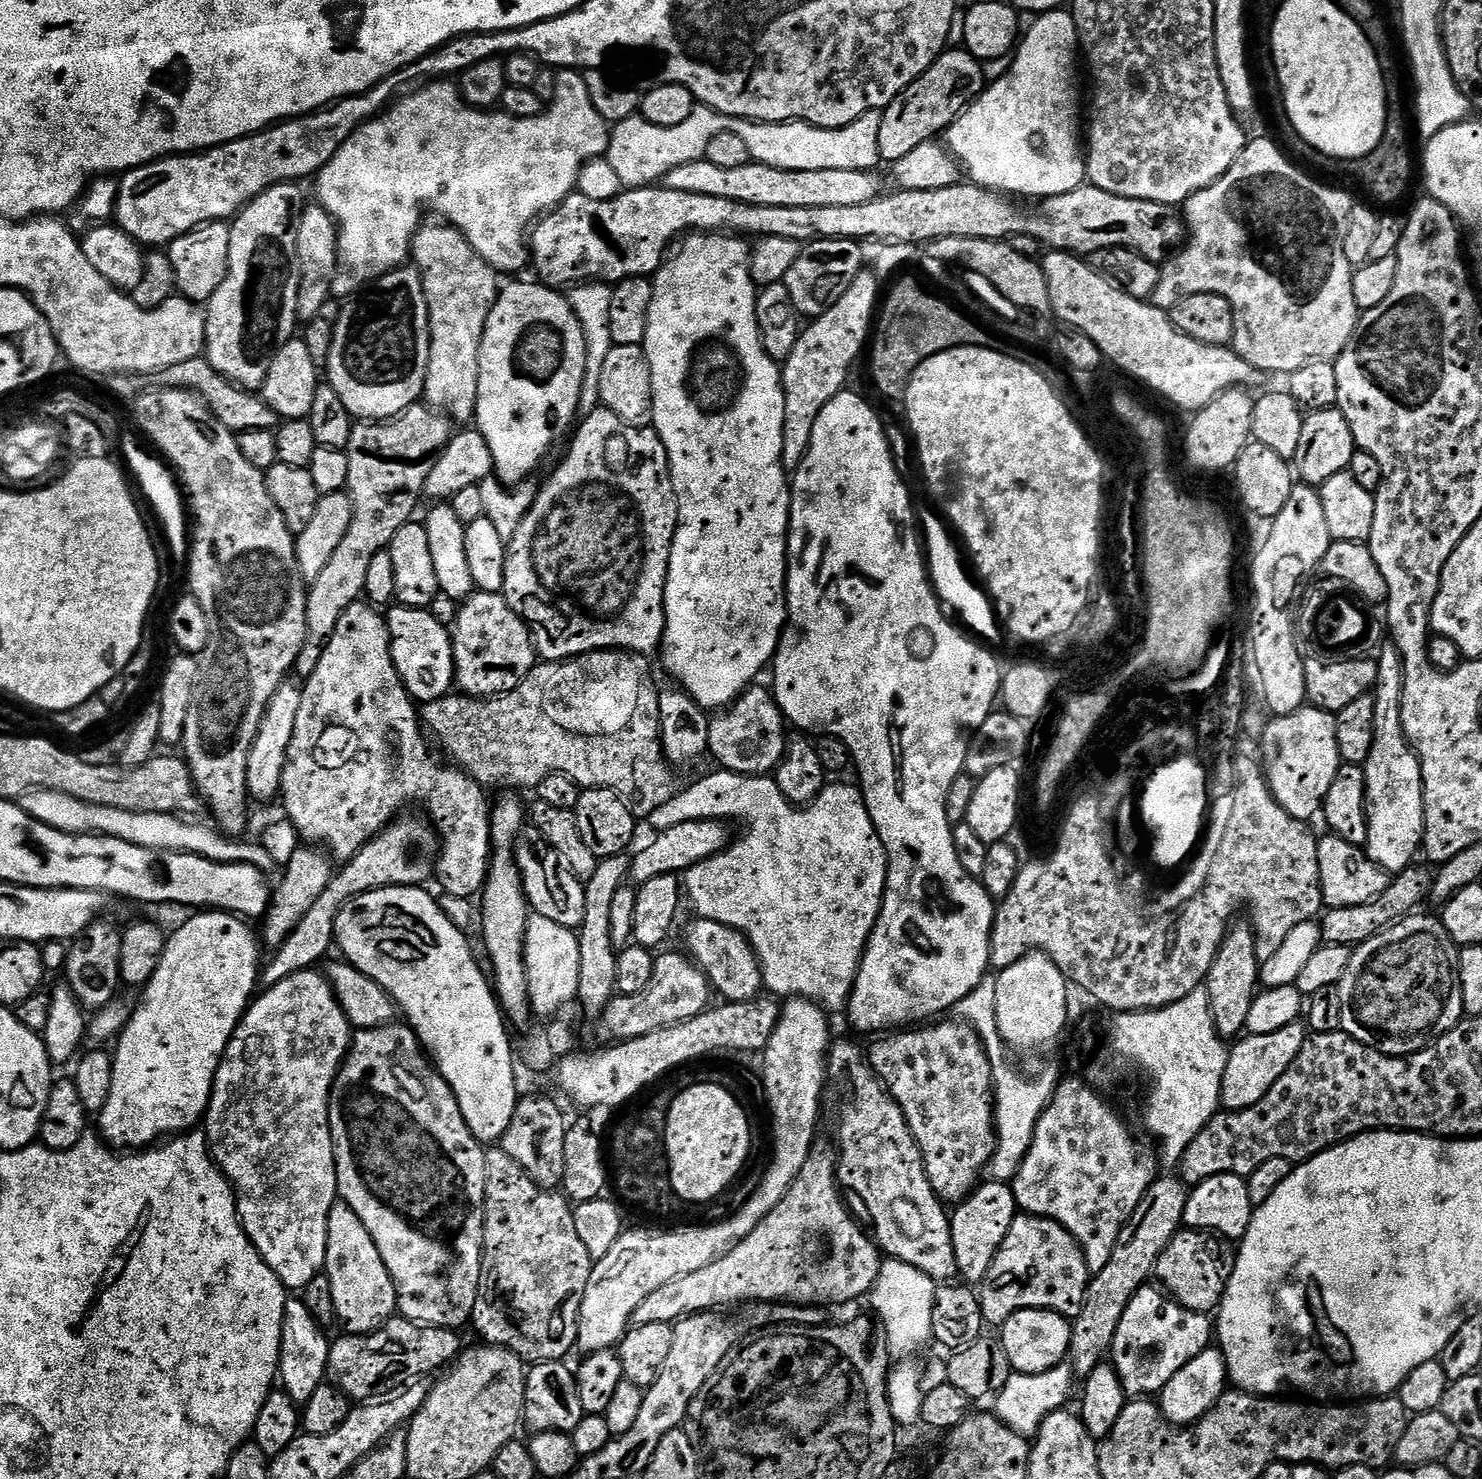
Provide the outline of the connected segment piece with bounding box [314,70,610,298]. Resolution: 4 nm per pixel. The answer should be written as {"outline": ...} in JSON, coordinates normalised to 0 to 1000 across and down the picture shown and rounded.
{"outline":[[[389,47],[377,49],[377,64],[368,76],[360,80],[351,80],[339,74],[318,73],[310,66],[310,59],[302,53],[291,54],[271,64],[256,78],[236,91],[228,104],[212,120],[213,137],[217,138],[227,150],[228,169],[224,200],[238,200],[261,184],[273,181],[286,141],[292,141],[297,145],[295,147],[309,155],[335,185],[350,183],[354,176],[355,178],[355,158],[365,146],[389,130],[393,112],[410,103],[411,91],[412,85],[401,74],[398,61],[395,61],[393,51]]]}

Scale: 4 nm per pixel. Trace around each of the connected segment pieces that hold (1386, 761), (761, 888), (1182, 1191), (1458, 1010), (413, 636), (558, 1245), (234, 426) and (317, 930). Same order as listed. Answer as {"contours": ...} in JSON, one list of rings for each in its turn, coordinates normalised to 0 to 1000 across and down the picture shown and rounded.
{"contours":[[[[937,434],[928,446],[930,458],[927,466],[927,504],[924,504],[924,513],[920,517],[922,523],[922,550],[923,551],[923,569],[922,575],[926,583],[937,591],[953,586],[953,581],[959,575],[961,569],[961,529],[958,514],[955,512],[946,491],[946,461],[947,448],[942,442],[941,435]]],[[[482,521],[478,525],[475,525],[473,527],[470,527],[464,533],[457,535],[449,545],[444,545],[441,550],[439,552],[439,557],[443,563],[452,561],[452,558],[460,558],[460,556],[468,556],[469,554],[500,554],[505,561],[502,563],[502,566],[499,569],[495,570],[489,574],[485,579],[480,579],[478,581],[471,583],[464,590],[461,590],[460,598],[463,601],[463,606],[467,608],[467,611],[470,613],[469,619],[476,622],[487,623],[495,629],[498,629],[507,638],[507,641],[510,646],[513,648],[513,657],[516,659],[516,668],[522,674],[527,675],[542,675],[553,677],[557,682],[561,682],[572,682],[572,676],[575,673],[575,668],[578,666],[578,659],[580,656],[580,648],[583,647],[583,641],[586,639],[587,632],[591,625],[591,621],[594,617],[594,613],[596,609],[596,601],[599,600],[599,578],[596,574],[596,570],[592,567],[590,556],[584,548],[583,537],[577,529],[575,530],[561,530],[559,529],[550,541],[545,545],[534,544],[525,534],[523,527],[520,524],[518,525],[501,525],[497,522],[489,522]]],[[[794,794],[783,794],[778,799],[773,807],[771,807],[771,813],[768,813],[757,834],[754,834],[749,853],[735,865],[734,876],[730,886],[723,893],[723,904],[719,918],[727,931],[735,930],[742,922],[746,922],[750,913],[752,902],[754,902],[754,894],[757,894],[757,888],[760,888],[760,883],[762,883],[762,878],[778,865],[784,845],[787,845],[797,832],[802,805],[802,801]]],[[[953,618],[949,619],[943,624],[937,625],[934,629],[930,630],[927,634],[922,636],[921,638],[914,639],[912,647],[910,649],[910,653],[903,666],[906,676],[905,696],[909,700],[913,700],[916,705],[930,709],[933,714],[953,714],[955,711],[959,711],[960,709],[963,709],[967,703],[969,703],[972,700],[975,700],[978,696],[982,694],[989,687],[988,681],[987,680],[987,667],[984,661],[985,641],[978,634],[978,632],[976,632],[974,621],[969,620],[968,622],[966,619],[958,619],[959,618]]],[[[265,410],[261,412],[260,419],[265,447],[275,470],[284,477],[303,470],[308,461],[304,427],[292,418],[291,413],[285,411]]],[[[330,776],[327,782],[327,850],[324,854],[324,869],[318,886],[318,897],[321,897],[327,909],[344,913],[354,921],[366,922],[368,920],[380,920],[381,916],[389,911],[391,884],[401,854],[393,837],[390,837],[387,815],[377,805],[360,800],[358,794],[355,794],[355,791],[352,791],[352,788],[350,788],[350,786],[347,786],[339,776]]],[[[137,240],[128,242],[128,245],[120,245],[120,247],[115,247],[107,253],[107,257],[112,262],[125,262],[132,268],[136,268],[139,275],[152,288],[152,291],[163,293],[166,291],[184,291],[187,289],[186,278],[182,275],[172,264],[157,260],[149,252],[146,252],[143,245]]],[[[268,554],[262,558],[258,563],[256,563],[248,571],[241,579],[238,579],[237,581],[231,585],[232,587],[226,590],[223,596],[223,599],[220,599],[220,602],[217,602],[216,606],[212,609],[212,613],[209,613],[209,615],[206,615],[206,618],[204,621],[204,623],[201,623],[201,626],[198,626],[198,629],[196,632],[196,634],[193,634],[193,637],[190,637],[189,641],[186,642],[183,644],[184,650],[179,651],[177,654],[177,665],[178,668],[184,668],[188,667],[188,664],[190,664],[193,661],[196,661],[196,659],[201,659],[206,657],[214,654],[213,651],[221,645],[223,641],[225,641],[225,634],[227,632],[227,621],[230,615],[235,612],[240,606],[244,606],[245,603],[248,603],[252,600],[280,600],[281,599],[288,598],[289,594],[294,593],[296,590],[297,584],[298,570],[296,565],[291,556],[288,554],[284,554],[273,554]]]]}

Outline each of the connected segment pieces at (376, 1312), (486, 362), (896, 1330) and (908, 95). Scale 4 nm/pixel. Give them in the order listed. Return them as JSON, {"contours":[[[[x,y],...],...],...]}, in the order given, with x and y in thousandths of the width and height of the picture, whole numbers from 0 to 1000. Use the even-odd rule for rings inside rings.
{"contours":[[[[231,813],[227,813],[223,818],[219,860],[223,867],[223,875],[225,875],[227,892],[235,897],[233,899],[235,901],[254,901],[268,886],[267,867],[260,859],[260,853],[258,853],[258,848],[255,848],[250,832],[244,829],[244,824],[242,824],[242,821]]],[[[361,191],[343,192],[337,195],[324,235],[320,287],[331,302],[334,323],[342,329],[357,324],[360,320],[359,318],[366,312],[367,308],[374,302],[375,297],[384,294],[389,284],[391,266],[395,253],[395,229],[383,206],[383,199],[372,193]]],[[[601,851],[596,853],[592,867],[587,874],[587,880],[588,879],[589,884],[588,886],[596,896],[596,901],[599,905],[599,915],[603,920],[615,920],[626,909],[630,908],[629,892],[632,870],[632,866],[611,853]]],[[[638,34],[628,45],[620,51],[599,73],[596,74],[592,85],[592,101],[596,110],[603,110],[606,107],[611,107],[617,99],[622,99],[622,96],[632,95],[646,78],[661,66],[665,59],[662,41],[658,41],[652,34],[642,35]]]]}

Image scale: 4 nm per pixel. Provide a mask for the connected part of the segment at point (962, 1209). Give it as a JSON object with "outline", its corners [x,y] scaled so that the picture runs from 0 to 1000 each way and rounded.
{"outline":[[[680,799],[662,800],[655,809],[644,815],[641,822],[644,851],[646,853],[648,863],[654,869],[661,869],[665,864],[686,822],[686,811],[683,807],[682,800]]]}

